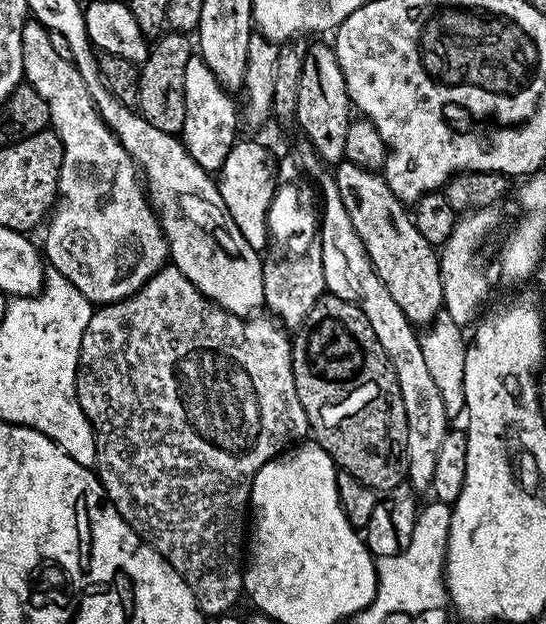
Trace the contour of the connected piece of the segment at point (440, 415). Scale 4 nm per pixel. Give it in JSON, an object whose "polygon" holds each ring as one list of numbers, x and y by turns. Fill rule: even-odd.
{"polygon":[[326,179,322,185,320,244,327,290,333,296,344,299,360,307,360,311,364,311,368,323,372,323,372,331,376,331,376,339,380,347,384,347,390,366,396,371,396,379,400,387,400,395,404,399,404,411,408,419,408,443,406,444,408,481,415,490,429,490,432,471,436,471,436,451,440,451,440,443,448,431,444,399,440,399,440,387,436,387,428,371,415,326,411,325,404,311,400,311,396,299,388,295,388,287,384,287,384,283,376,275,360,235,356,235,356,227,352,227,352,219,348,219,348,207,344,207,344,199,340,199,340,191,333,179]]}

